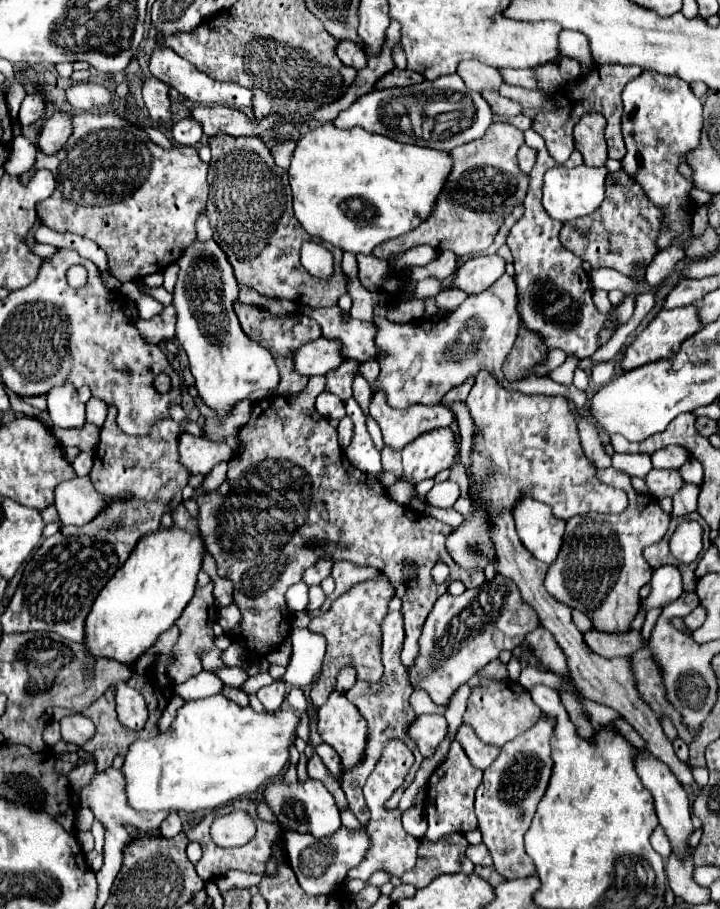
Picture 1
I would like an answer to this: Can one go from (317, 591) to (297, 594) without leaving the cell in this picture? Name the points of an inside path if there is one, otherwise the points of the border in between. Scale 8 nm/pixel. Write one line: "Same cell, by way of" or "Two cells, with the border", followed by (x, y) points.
Two cells, with the border (306, 610), (309, 603), (308, 591), (310, 587)

